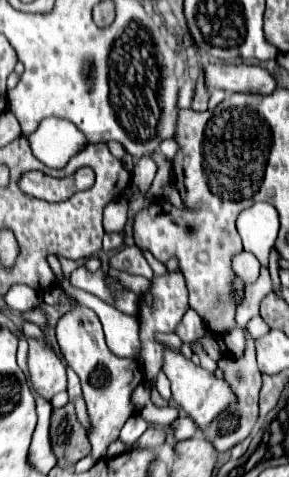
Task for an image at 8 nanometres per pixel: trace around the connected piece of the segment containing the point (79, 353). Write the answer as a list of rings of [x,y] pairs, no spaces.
[[[77,306],[57,322],[57,342],[67,364],[81,378],[83,398],[89,414],[89,444],[93,446],[93,460],[101,460],[107,456],[107,446],[111,446],[119,438],[119,430],[135,414],[135,404],[131,400],[133,390],[143,384],[145,376],[135,358],[119,358],[115,356],[103,338],[101,322],[97,322],[95,312],[85,306]]]

